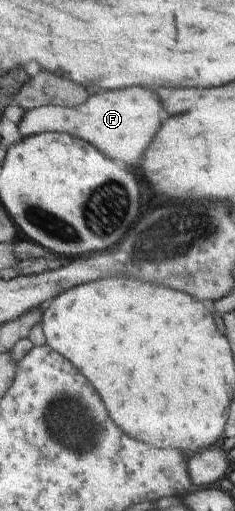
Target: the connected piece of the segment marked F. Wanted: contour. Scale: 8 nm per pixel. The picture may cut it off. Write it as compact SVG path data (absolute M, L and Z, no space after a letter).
M122 88L91 95L85 104L76 107L43 105L26 111L18 122L23 138L41 133L67 133L79 137L110 156L113 160L138 166L150 147L165 117L162 100L145 88Z

